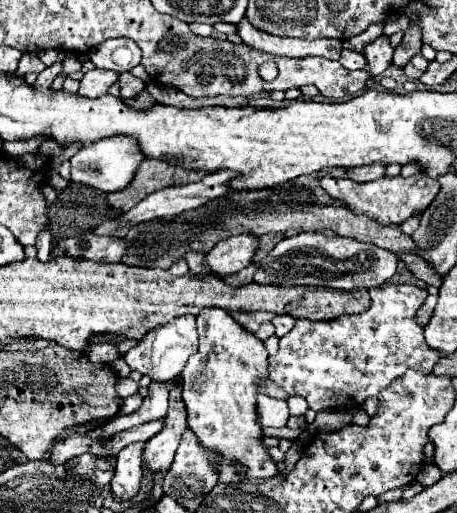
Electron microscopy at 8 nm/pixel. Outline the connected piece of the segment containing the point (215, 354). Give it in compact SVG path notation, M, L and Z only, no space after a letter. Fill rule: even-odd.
M202 308L196 316L200 348L188 358L182 370L182 400L188 410L188 426L198 436L202 446L222 456L220 482L238 482L232 462L248 468L252 478L274 476L276 462L266 454L260 444L260 426L256 424L256 386L258 378L266 374L268 350L264 342L238 322L224 308Z

